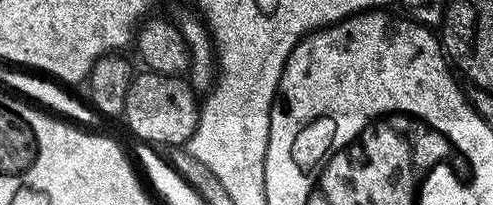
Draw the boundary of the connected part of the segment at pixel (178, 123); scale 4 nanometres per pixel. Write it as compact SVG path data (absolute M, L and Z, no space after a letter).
M141 70L133 78L128 96L126 97L126 105L124 106L123 122L128 122L128 127L134 134L140 138L145 144L153 145L161 143L162 145L178 146L187 144L188 138L194 133L196 122L200 116L200 108L198 106L197 92L193 91L191 82L187 78L179 75L160 75L157 71Z

